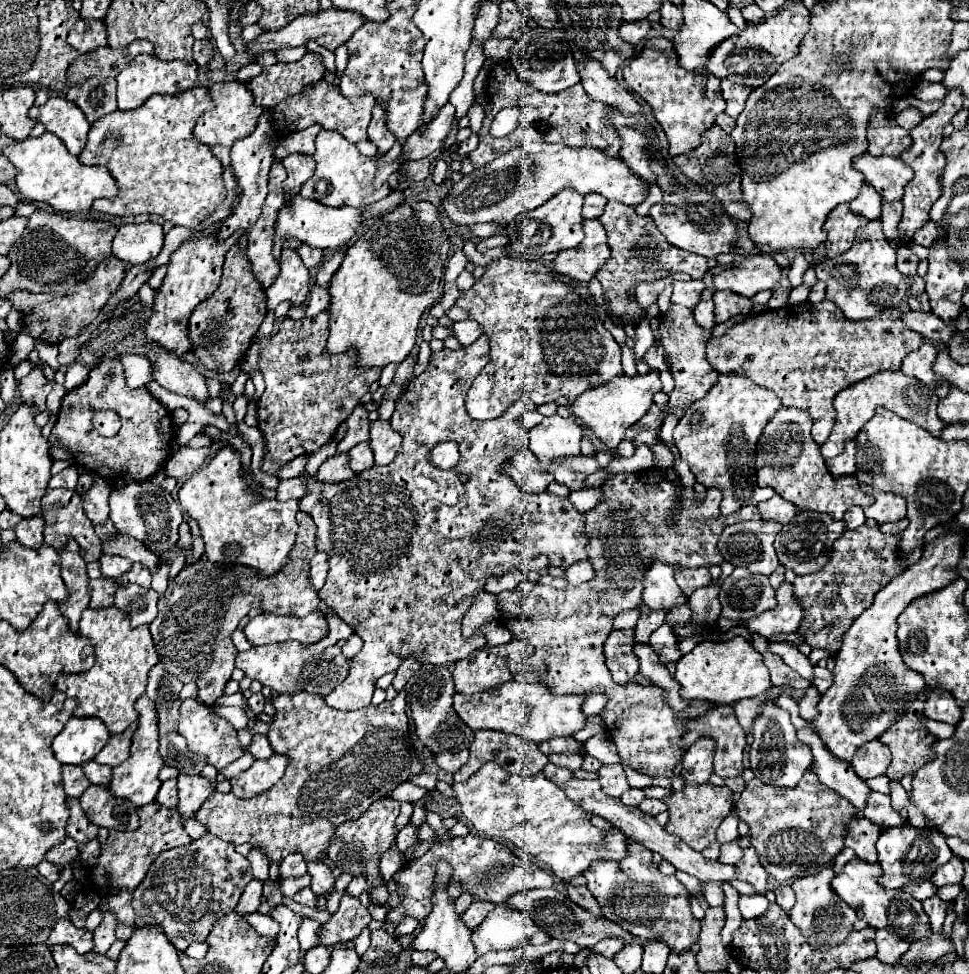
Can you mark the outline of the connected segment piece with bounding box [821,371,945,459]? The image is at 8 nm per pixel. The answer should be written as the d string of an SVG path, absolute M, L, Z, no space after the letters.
M879 371L877 375L871 375L869 379L863 379L837 393L837 397L833 401L835 409L837 409L837 421L829 435L829 441L825 445L821 445L821 455L825 459L839 455L845 447L845 441L857 437L861 427L873 417L877 407L885 407L885 409L897 413L899 417L917 423L919 427L929 431L933 437L939 437L945 425L941 423L941 419L937 415L937 401L939 401L939 397L933 395L931 389L925 387L925 383L921 383L919 379L907 377L901 371Z

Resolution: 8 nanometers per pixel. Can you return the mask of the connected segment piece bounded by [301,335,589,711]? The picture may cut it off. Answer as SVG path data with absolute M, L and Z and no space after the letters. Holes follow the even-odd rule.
M481 335L473 345L467 345L467 349L437 351L431 355L427 369L419 377L413 377L415 359L417 357L409 355L401 361L393 377L395 385L405 387L395 399L391 417L391 427L403 435L403 445L397 451L397 457L385 467L373 465L353 479L333 485L321 483L307 473L301 475L309 483L309 489L301 499L301 511L311 515L317 525L317 549L329 555L329 575L319 597L325 599L327 605L331 605L363 639L363 649L353 657L349 677L325 697L329 707L341 711L367 707L375 691L375 681L383 673L397 671L409 655L415 655L421 663L445 665L465 659L471 651L485 649L487 641L481 637L479 629L475 629L471 641L461 635L461 621L489 577L501 577L515 571L537 555L547 555L549 565L561 569L587 559L585 547L589 537L585 537L585 519L569 499L547 491L527 499L509 477L499 473L499 467L511 461L529 441L527 431L521 427L521 415L533 411L535 405L511 405L493 421L475 421L465 411L465 395L477 373L489 361L489 337ZM443 441L455 441L461 453L459 465L449 471L437 469L429 461L429 451ZM457 473L467 473L471 481L461 483Z

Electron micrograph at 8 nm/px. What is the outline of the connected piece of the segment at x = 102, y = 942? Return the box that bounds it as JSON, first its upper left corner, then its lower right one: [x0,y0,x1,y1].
[93,911,119,953]

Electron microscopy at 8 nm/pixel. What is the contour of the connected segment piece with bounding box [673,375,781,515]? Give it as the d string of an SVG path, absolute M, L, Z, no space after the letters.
M719 375L715 387L699 401L695 401L685 417L675 427L673 439L687 461L689 469L701 485L715 487L723 493L721 513L731 515L747 505L759 505L775 493L773 489L761 489L755 479L755 445L767 425L767 421L781 409L781 401L773 391L757 387L747 377Z

